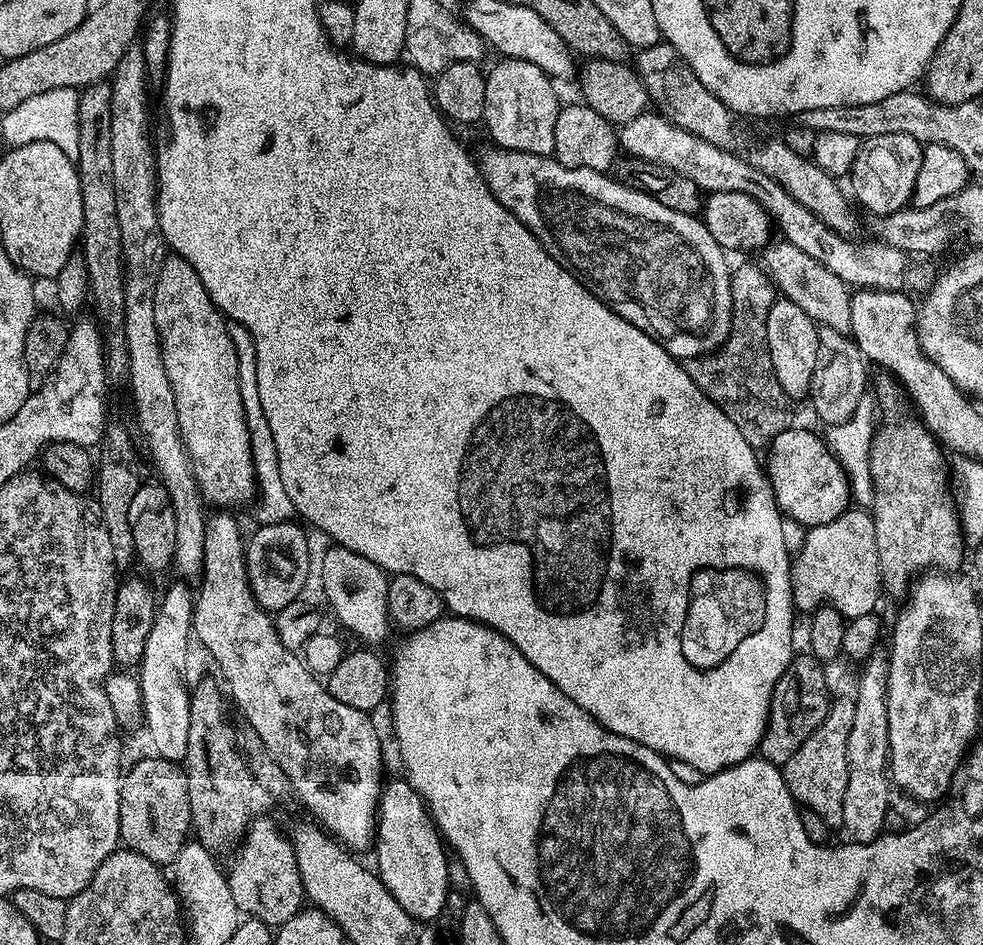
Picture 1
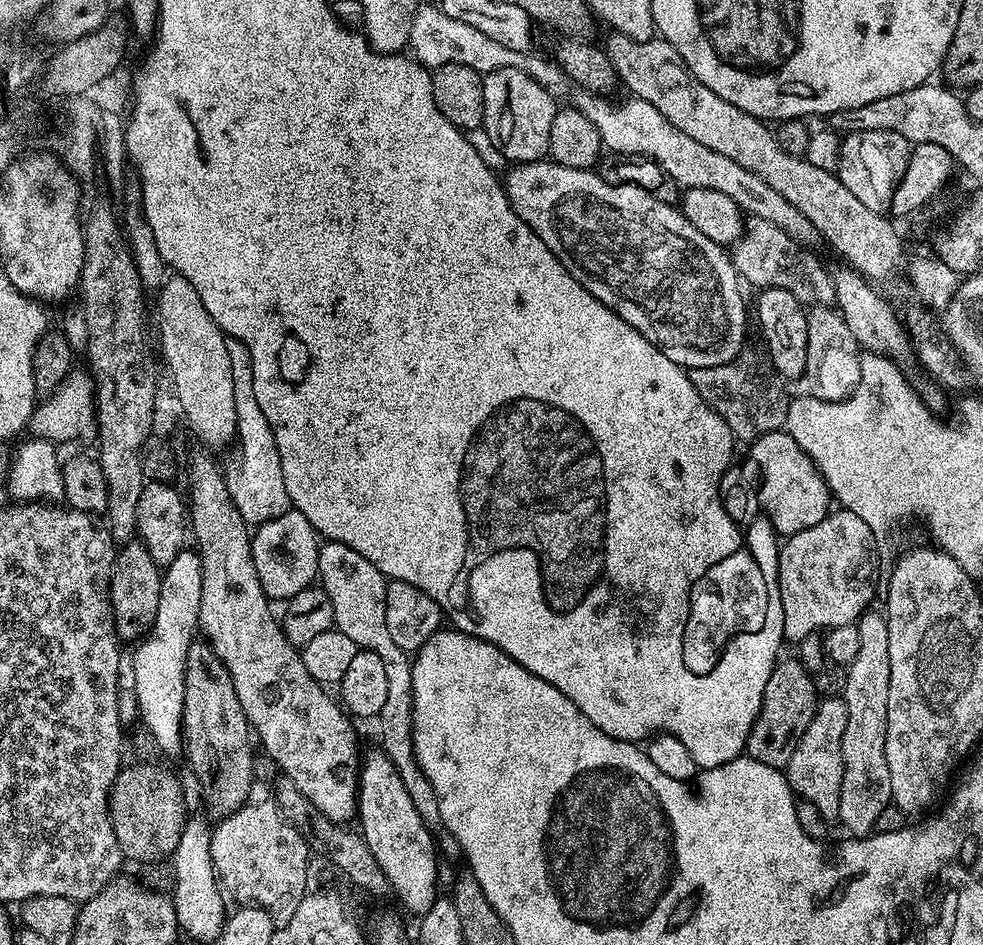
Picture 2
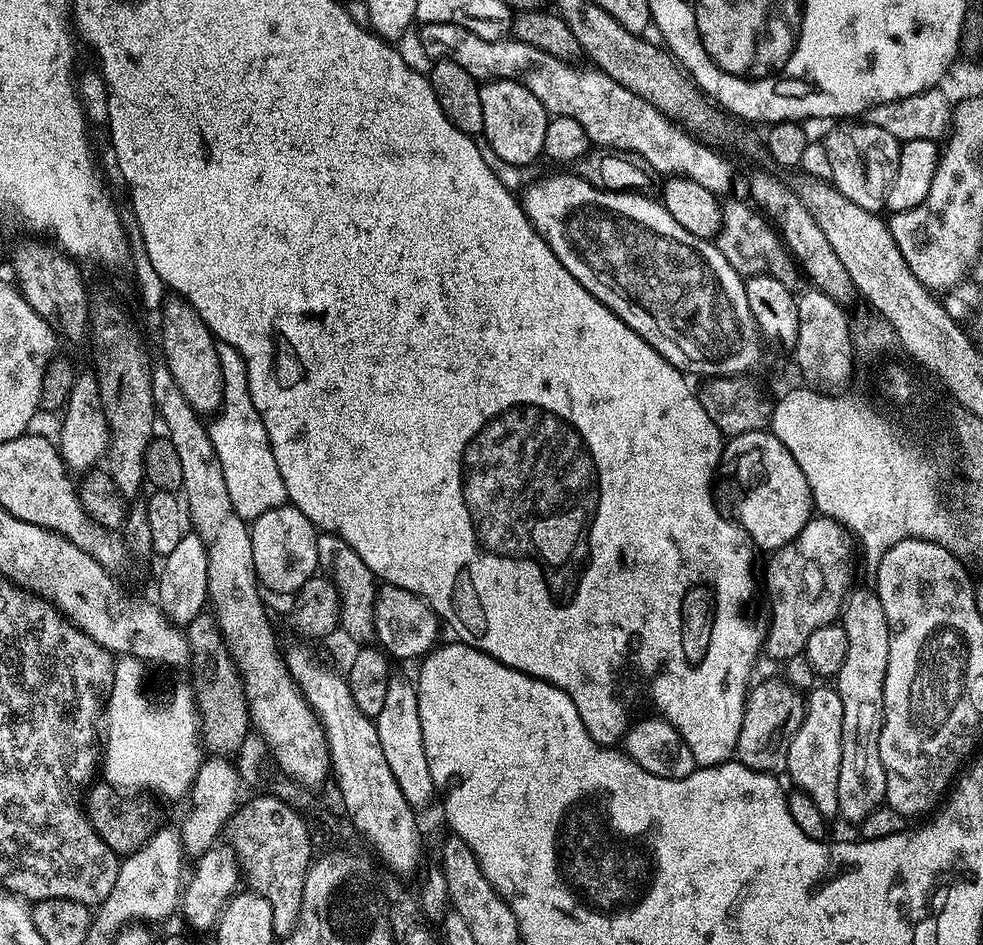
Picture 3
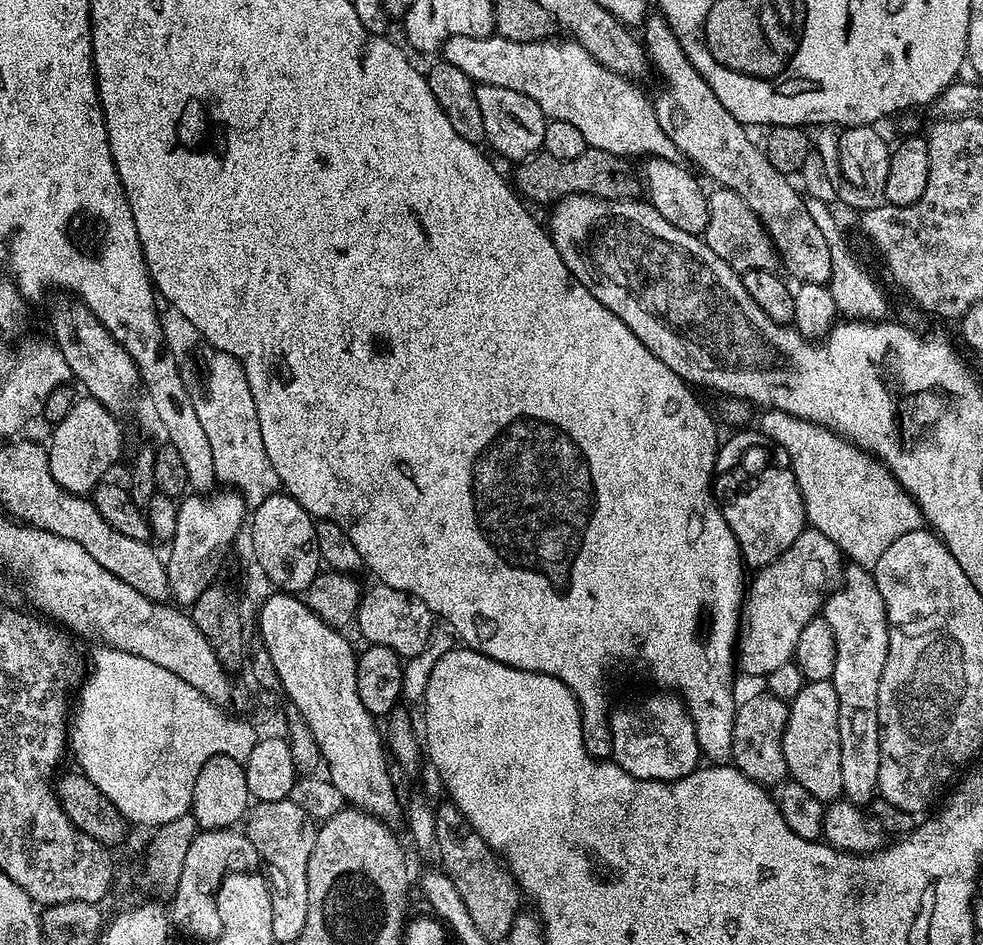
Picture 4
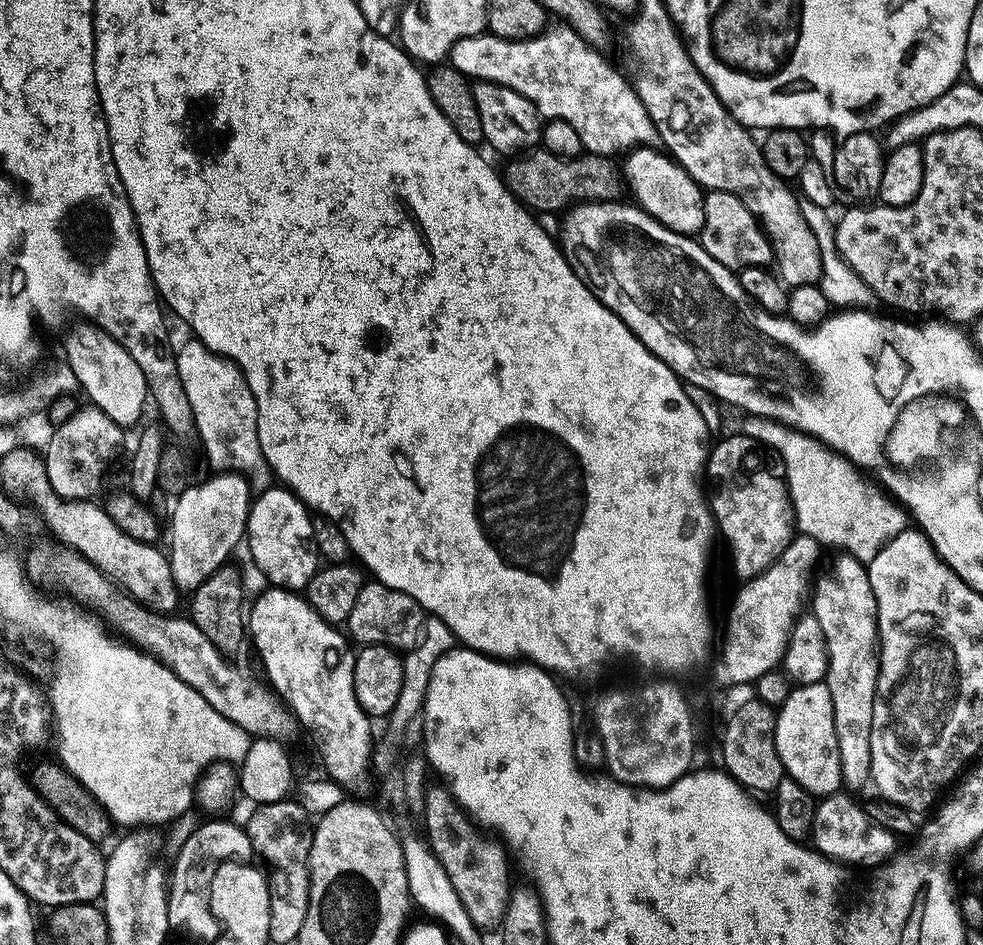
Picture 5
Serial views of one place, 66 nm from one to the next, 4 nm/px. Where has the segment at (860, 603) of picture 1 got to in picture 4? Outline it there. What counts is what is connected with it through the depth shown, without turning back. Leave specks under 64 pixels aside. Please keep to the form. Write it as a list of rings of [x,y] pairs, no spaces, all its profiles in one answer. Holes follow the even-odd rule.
[[[808,526],[803,532],[790,542],[788,549],[774,562],[759,569],[756,576],[751,577],[750,587],[746,592],[746,599],[742,605],[740,617],[740,631],[738,633],[738,668],[748,676],[768,676],[779,668],[784,668],[796,655],[798,637],[811,620],[817,619],[818,613],[823,609],[826,593],[841,579],[842,553],[826,534],[817,528]]]

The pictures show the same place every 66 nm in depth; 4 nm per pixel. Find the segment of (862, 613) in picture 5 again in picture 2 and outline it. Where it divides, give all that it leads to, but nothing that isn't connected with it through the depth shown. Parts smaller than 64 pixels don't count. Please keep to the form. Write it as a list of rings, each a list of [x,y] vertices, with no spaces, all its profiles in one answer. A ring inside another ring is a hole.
[[[868,610],[860,617],[856,629],[858,630],[858,655],[854,657],[852,664],[847,665],[848,677],[845,678],[844,689],[842,689],[842,695],[846,702],[846,730],[842,734],[842,766],[844,767],[844,773],[842,774],[842,798],[838,802],[839,823],[844,824],[845,830],[848,831],[847,835],[852,838],[873,835],[878,822],[878,814],[882,814],[882,810],[886,810],[886,806],[892,803],[890,766],[886,766],[886,702],[890,698],[890,634],[888,633],[888,622],[881,613],[879,616],[874,610]]]

